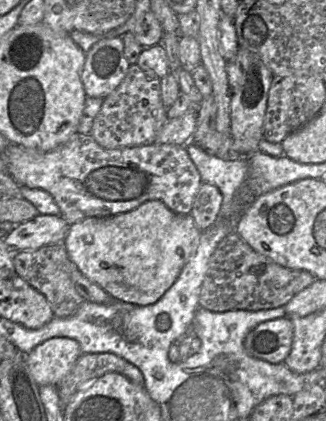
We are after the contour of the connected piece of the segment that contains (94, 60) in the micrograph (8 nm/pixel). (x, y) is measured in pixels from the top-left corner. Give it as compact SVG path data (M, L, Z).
M122 37L98 41L86 53L81 75L86 96L107 97L121 84L129 66Z

